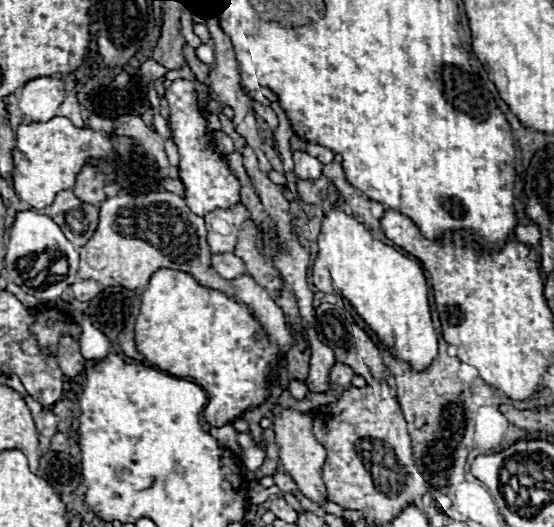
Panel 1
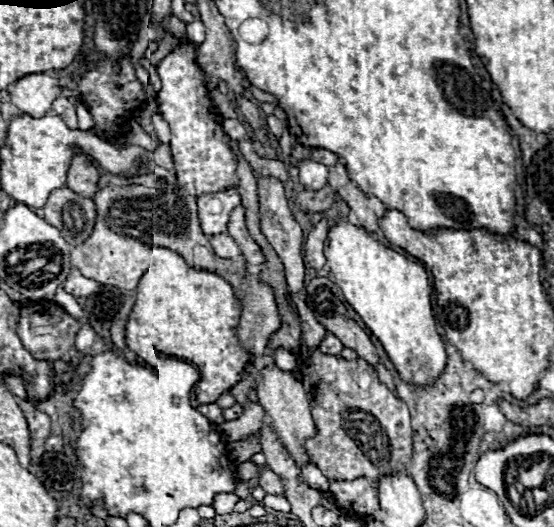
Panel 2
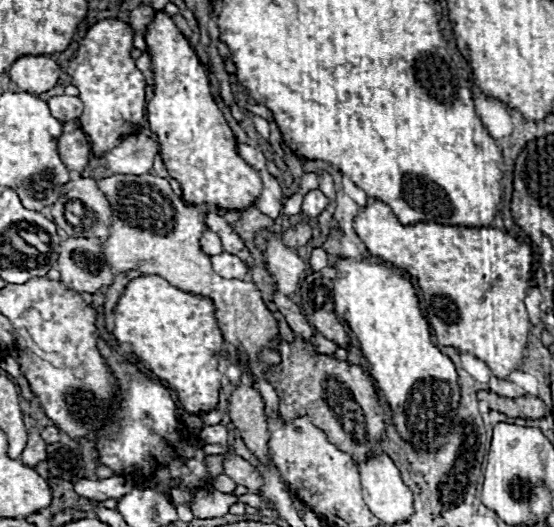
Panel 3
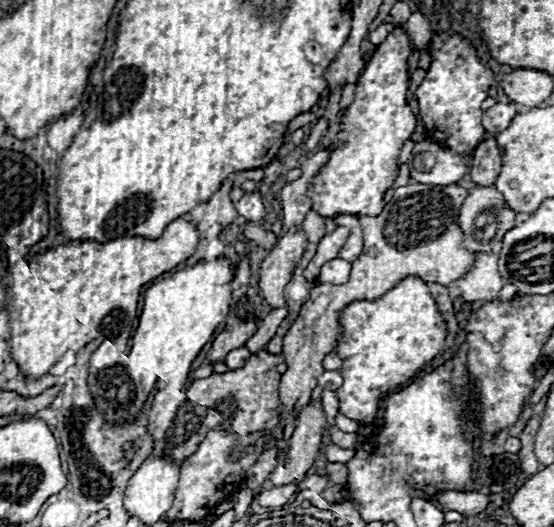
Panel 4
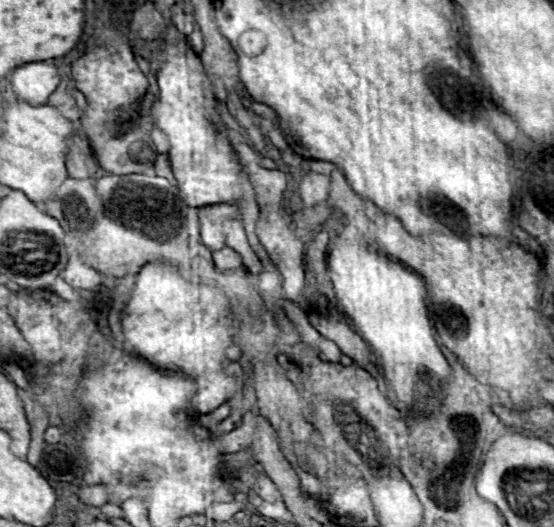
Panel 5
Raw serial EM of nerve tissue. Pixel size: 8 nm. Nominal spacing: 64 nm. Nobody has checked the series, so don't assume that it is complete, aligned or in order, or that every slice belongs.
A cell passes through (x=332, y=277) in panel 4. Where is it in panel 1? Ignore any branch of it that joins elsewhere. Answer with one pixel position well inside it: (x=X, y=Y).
(x=228, y=265)

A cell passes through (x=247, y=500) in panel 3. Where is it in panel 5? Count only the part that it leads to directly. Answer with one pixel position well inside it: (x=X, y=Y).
(x=272, y=510)

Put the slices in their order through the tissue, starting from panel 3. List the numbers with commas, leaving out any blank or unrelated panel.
3, 4, 5, 2, 1

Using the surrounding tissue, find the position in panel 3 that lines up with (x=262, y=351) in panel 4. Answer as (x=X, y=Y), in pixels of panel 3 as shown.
(x=301, y=342)

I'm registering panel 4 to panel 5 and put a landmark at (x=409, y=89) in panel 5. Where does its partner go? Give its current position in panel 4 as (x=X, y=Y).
(x=154, y=98)

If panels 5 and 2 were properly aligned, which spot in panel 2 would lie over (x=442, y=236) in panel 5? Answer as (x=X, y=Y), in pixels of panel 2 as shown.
(x=442, y=226)

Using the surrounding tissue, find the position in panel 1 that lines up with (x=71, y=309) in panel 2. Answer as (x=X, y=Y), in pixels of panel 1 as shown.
(x=77, y=312)

